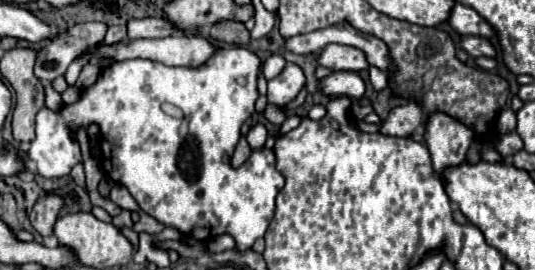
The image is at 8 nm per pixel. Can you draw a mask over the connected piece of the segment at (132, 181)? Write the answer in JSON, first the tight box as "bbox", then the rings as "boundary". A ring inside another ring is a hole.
{"bbox":[29,46,285,240],"boundary":[[[223,46],[205,66],[199,66],[199,68],[173,68],[173,66],[165,66],[161,62],[153,62],[153,60],[145,60],[145,58],[131,58],[131,60],[121,60],[121,62],[113,62],[109,68],[103,68],[97,82],[89,88],[85,88],[81,92],[81,98],[75,102],[75,104],[65,104],[61,110],[51,110],[47,106],[43,106],[39,112],[37,112],[37,138],[31,142],[31,148],[29,148],[29,158],[33,160],[37,172],[43,176],[43,178],[61,178],[61,176],[67,176],[71,172],[76,164],[82,162],[82,154],[80,152],[80,145],[77,141],[77,132],[79,128],[89,128],[91,124],[97,124],[99,130],[101,130],[101,148],[105,148],[101,152],[103,156],[103,170],[105,174],[117,182],[117,184],[123,184],[131,196],[135,198],[135,202],[139,204],[139,208],[143,212],[147,212],[149,216],[153,216],[155,220],[163,222],[165,226],[173,226],[177,230],[181,230],[183,234],[197,238],[197,240],[211,240],[219,234],[229,234],[229,232],[237,232],[237,220],[233,220],[233,212],[241,212],[245,214],[245,222],[259,222],[263,220],[261,224],[263,226],[269,226],[269,222],[273,220],[273,214],[275,214],[275,198],[277,198],[277,192],[283,188],[285,184],[285,178],[283,174],[277,170],[275,166],[275,154],[273,150],[267,150],[267,148],[261,148],[261,150],[253,150],[253,154],[249,156],[249,160],[239,166],[239,168],[231,168],[229,160],[231,160],[231,154],[235,150],[235,144],[239,142],[239,134],[241,134],[241,124],[255,112],[255,100],[259,96],[257,92],[257,74],[259,74],[259,58],[249,52],[247,48],[235,48],[235,46]],[[177,116],[189,116],[189,124],[185,126],[185,122]],[[233,176],[235,176],[235,184],[247,184],[247,192],[233,192]]]}

